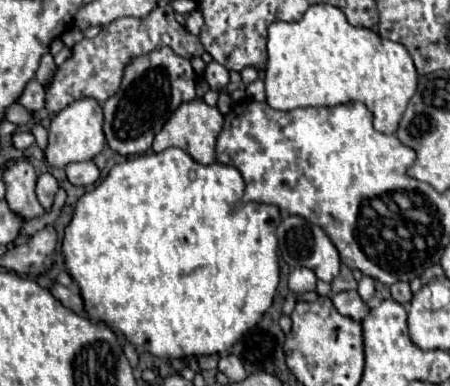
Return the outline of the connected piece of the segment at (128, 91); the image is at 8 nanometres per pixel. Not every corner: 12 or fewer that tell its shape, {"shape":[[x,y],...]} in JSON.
{"shape":[[170,47],[132,57],[104,103],[120,155],[150,151],[196,97],[190,61]]}

